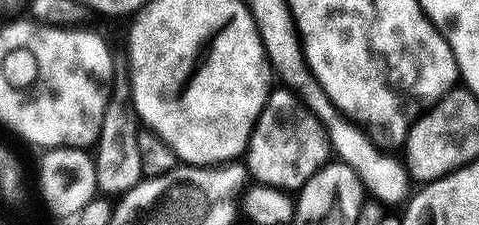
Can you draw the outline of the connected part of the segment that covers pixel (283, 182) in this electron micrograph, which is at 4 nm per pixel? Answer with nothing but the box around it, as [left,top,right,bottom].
[247,89,331,193]

